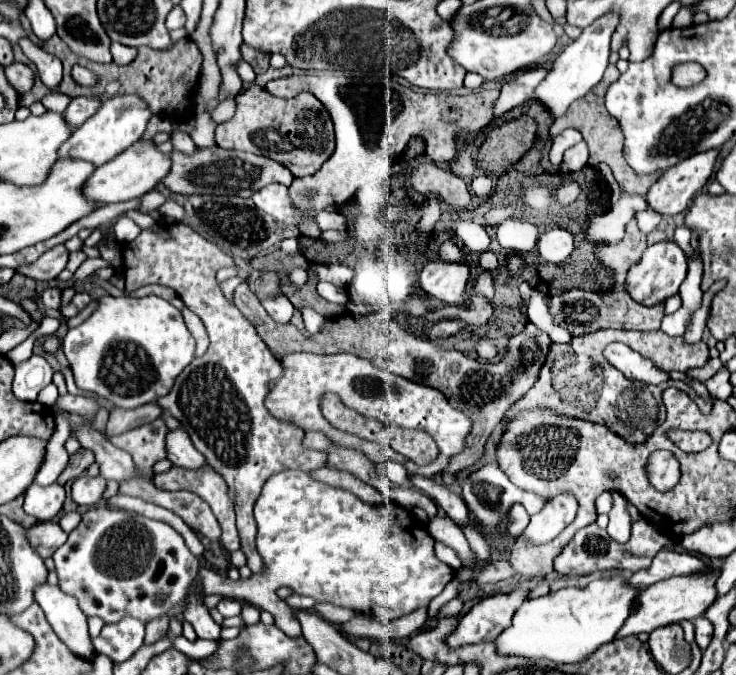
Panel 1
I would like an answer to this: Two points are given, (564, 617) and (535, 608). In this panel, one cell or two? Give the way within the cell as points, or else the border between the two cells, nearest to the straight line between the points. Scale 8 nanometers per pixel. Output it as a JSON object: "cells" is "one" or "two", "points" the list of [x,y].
{"cells":"one","points":[[547,625]]}

